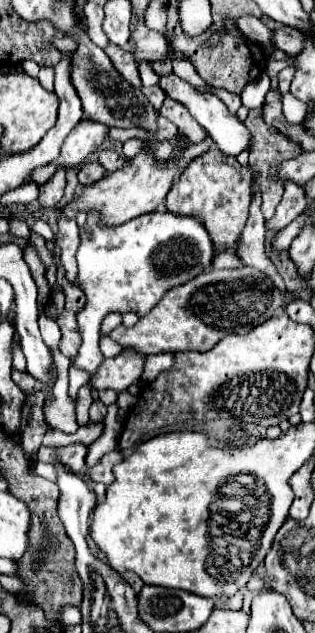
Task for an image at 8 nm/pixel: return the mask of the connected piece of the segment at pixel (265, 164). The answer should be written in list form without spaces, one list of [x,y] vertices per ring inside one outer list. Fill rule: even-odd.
[[[249,110],[249,116],[247,116],[247,122],[245,126],[251,130],[253,134],[253,148],[251,148],[251,154],[249,154],[249,166],[253,168],[255,172],[255,182],[259,184],[259,190],[263,194],[263,206],[261,206],[261,212],[265,218],[271,218],[275,214],[275,208],[277,204],[281,202],[281,196],[283,196],[283,182],[279,182],[279,178],[275,178],[275,168],[279,166],[279,162],[285,162],[287,158],[295,158],[299,156],[299,146],[295,146],[295,142],[287,142],[287,138],[283,138],[283,134],[279,132],[273,132],[265,122],[263,122],[263,116],[261,116],[261,110]]]

